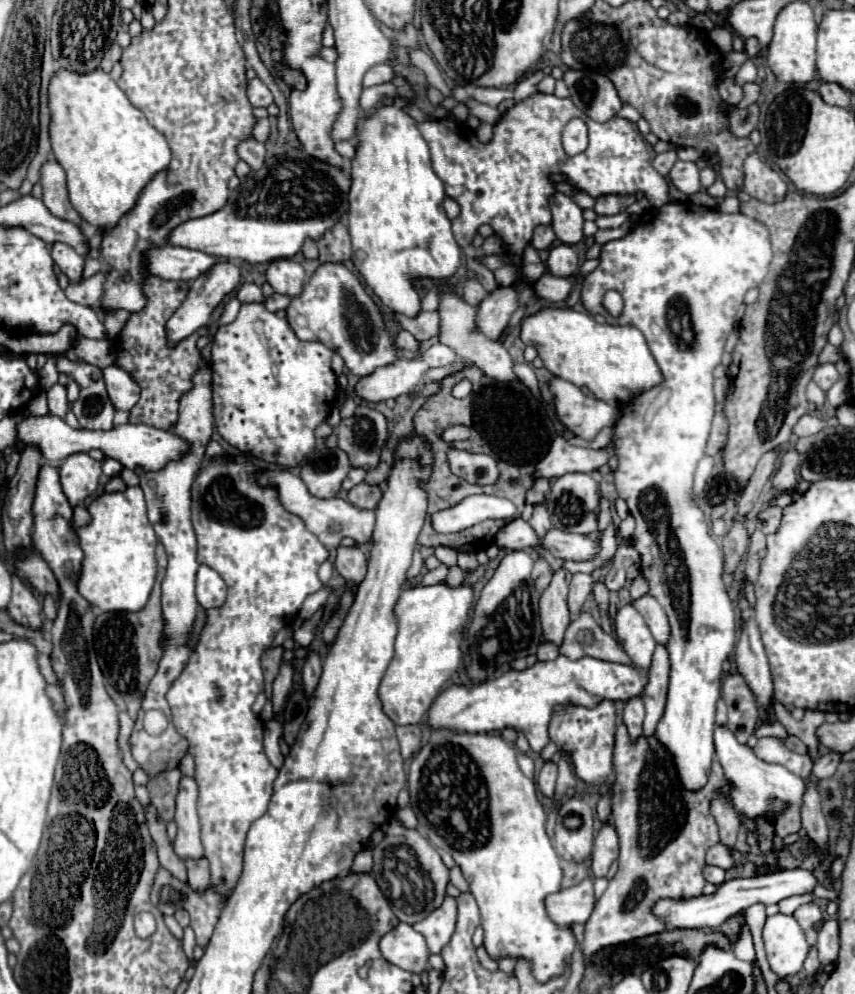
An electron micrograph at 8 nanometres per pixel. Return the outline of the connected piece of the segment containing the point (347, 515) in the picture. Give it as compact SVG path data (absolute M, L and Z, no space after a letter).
M263 468L263 470L255 472L255 480L257 480L259 486L275 488L281 506L287 512L299 516L305 522L307 530L313 532L323 542L323 546L327 550L335 550L339 546L341 538L345 538L345 536L355 538L357 544L365 544L365 542L371 540L371 534L373 534L373 512L371 510L357 510L351 502L347 502L347 500L343 500L339 496L335 496L335 498L317 498L317 496L309 494L305 482L297 474L293 474L289 470L267 470L267 468Z

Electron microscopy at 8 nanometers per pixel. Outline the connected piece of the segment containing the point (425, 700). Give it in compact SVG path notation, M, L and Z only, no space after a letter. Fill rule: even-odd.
M439 582L433 586L413 586L401 592L401 598L395 606L399 620L395 656L379 688L383 710L395 724L419 724L441 686L461 666L461 640L469 622L473 600L473 588L467 584L449 586Z

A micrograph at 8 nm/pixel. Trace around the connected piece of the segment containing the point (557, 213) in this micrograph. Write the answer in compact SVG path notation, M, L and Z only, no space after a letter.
M555 192L549 198L551 208L551 228L555 236L565 244L577 244L583 238L583 214L581 208L563 192Z

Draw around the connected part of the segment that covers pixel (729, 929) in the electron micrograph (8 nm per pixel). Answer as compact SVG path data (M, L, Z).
M737 914L737 916L731 916L727 922L723 922L719 930L721 930L723 934L727 934L731 942L735 942L735 940L737 940L737 934L739 934L739 928L743 926L743 922L745 922L745 918L743 918L741 914Z

